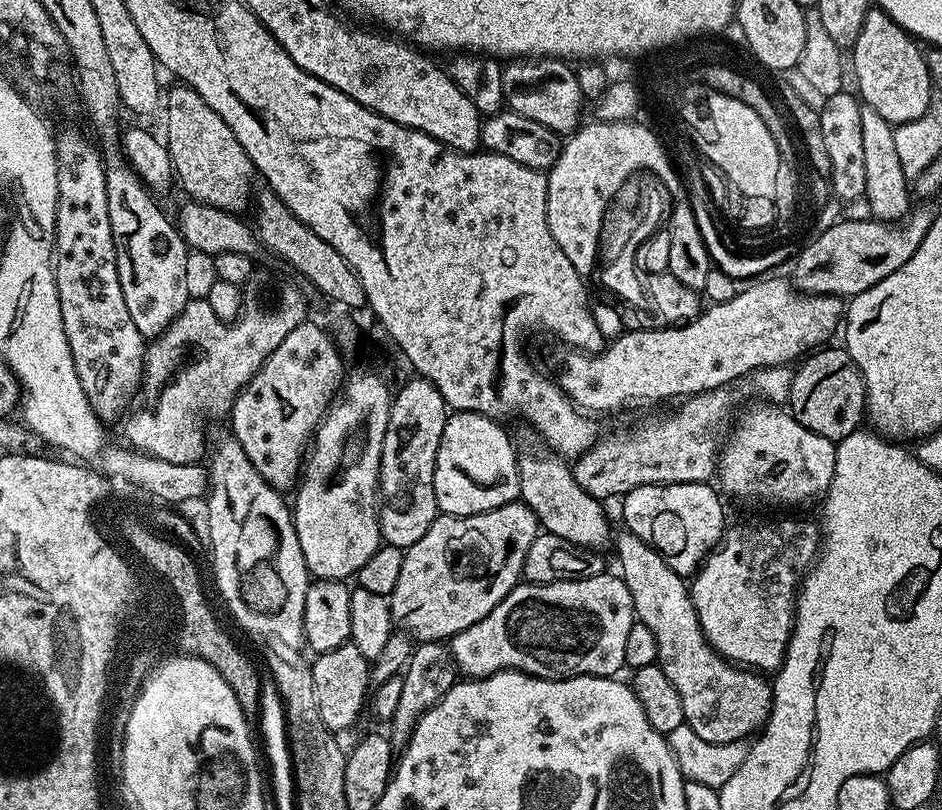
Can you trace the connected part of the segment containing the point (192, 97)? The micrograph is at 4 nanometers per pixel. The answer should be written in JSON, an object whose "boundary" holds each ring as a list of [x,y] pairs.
{"boundary":[[[179,82],[173,85],[166,92],[166,143],[172,156],[175,179],[188,191],[187,195],[191,199],[221,208],[223,212],[243,213],[247,204],[249,207],[254,192],[254,169],[246,150],[238,146],[238,138],[234,138],[230,126],[226,126],[226,122],[222,122],[222,118],[218,118],[218,114],[214,114],[214,110],[210,110],[202,98],[198,98],[194,89]]]}

